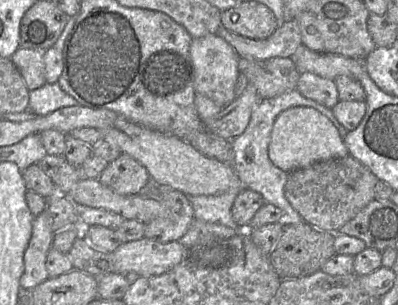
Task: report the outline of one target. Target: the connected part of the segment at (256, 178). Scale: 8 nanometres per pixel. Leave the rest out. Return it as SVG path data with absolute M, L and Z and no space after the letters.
M295 89L272 98L260 99L253 110L249 124L245 131L232 140L234 149L232 165L243 185L243 188L254 190L255 192L259 193L266 203L275 205L283 211L285 217L283 222L293 223L300 223L304 221L300 214L291 206L285 197L284 187L289 173L277 168L271 162L269 158L269 144L271 141L273 125L278 115L284 110L298 106L312 107L313 109L319 111L332 122L343 139L349 132L338 122L330 108L305 97L297 89Z

